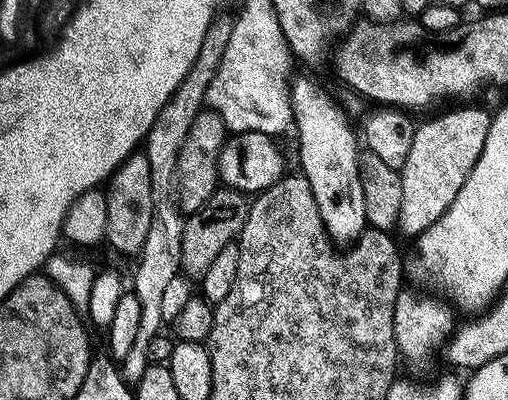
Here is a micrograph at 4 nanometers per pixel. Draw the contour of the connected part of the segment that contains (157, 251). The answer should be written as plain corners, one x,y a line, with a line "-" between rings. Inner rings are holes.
214,18
213,23
207,29
203,37
203,45
199,45
199,57
195,57
191,69
187,69
187,77
179,81
179,89
175,89
167,105
163,105
155,125
151,125
149,136
143,144
143,153
147,157
147,163
151,165
153,220
151,221
151,233
147,233
147,241
139,256
141,264
138,265
137,272
133,275
133,285
131,285
142,305
139,329
130,353
119,363
121,374
129,381
141,379
150,365
149,346
163,326
161,318
163,293
171,282
171,277
175,277
181,271
181,242
186,216
176,196
179,153
183,149
183,141
187,141
187,133
191,133
191,125
195,117
199,117
199,113
206,106
205,94
207,89
211,89
211,81
215,81
219,61
223,61
223,49
227,49
227,41
231,37
232,22
228,18
226,20
221,18

